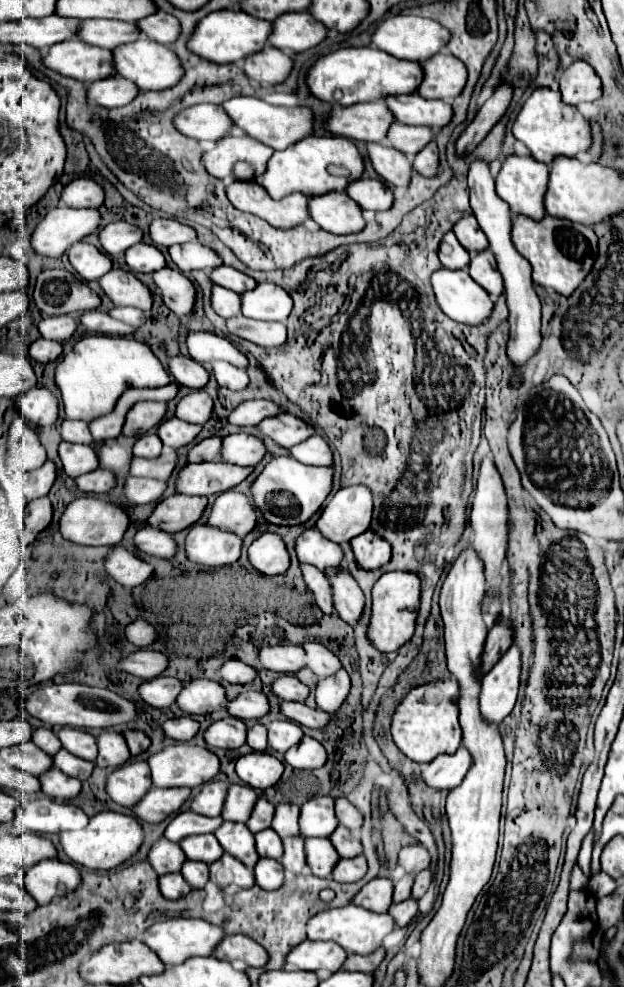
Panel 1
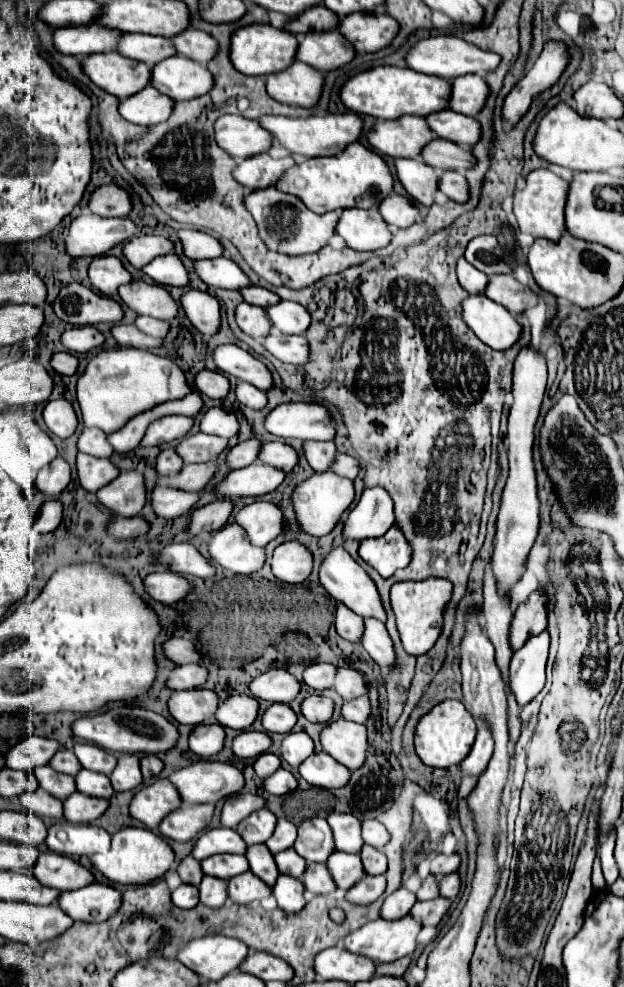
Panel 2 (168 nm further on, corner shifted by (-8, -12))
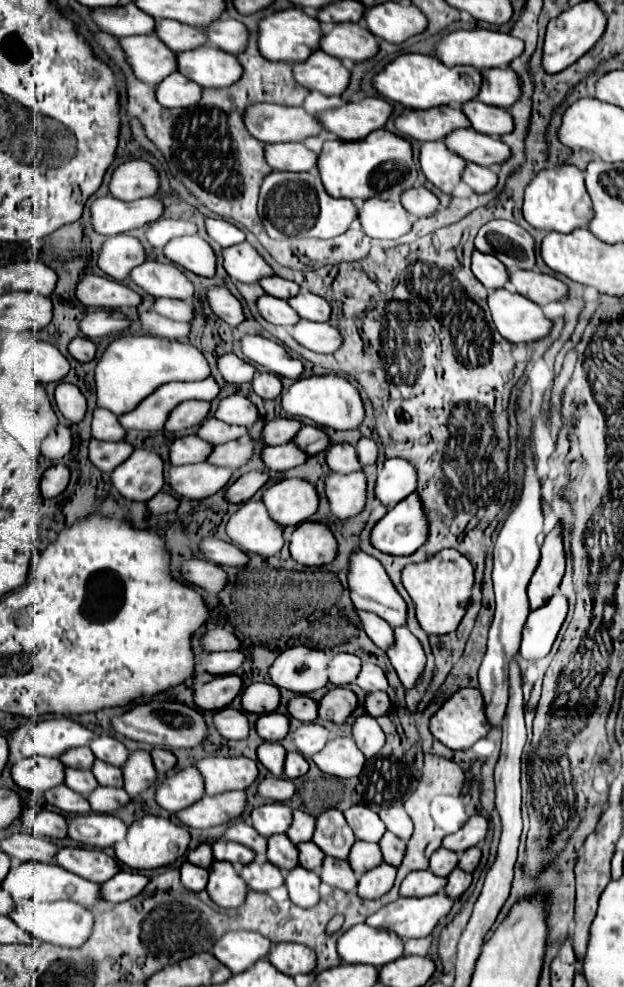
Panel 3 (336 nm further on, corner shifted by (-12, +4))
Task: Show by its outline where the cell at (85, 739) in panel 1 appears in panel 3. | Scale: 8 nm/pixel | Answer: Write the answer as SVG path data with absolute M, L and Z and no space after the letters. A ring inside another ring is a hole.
M97 736L89 742L89 748L95 754L95 758L113 766L123 766L127 760L127 748L113 736Z

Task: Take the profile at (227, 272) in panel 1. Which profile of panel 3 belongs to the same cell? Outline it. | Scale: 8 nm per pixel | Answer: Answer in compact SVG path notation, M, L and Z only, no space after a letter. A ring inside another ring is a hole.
M267 276L267 278L261 278L259 280L259 286L271 294L271 296L277 296L277 298L291 298L299 292L299 286L295 282L289 282L289 280L283 280L279 276Z

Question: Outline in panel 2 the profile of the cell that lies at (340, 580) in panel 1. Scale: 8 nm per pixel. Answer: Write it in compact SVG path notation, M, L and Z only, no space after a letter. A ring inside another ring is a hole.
M365 620L365 632L361 638L361 646L369 652L369 656L379 664L381 670L391 670L397 664L393 640L387 634L387 628L379 620Z

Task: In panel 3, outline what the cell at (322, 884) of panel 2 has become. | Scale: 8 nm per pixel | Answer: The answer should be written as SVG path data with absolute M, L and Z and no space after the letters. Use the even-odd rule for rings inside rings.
M331 856L323 858L319 876L323 878L325 884L341 890L351 890L357 884L357 876L351 872L351 866L347 864L347 860L339 860Z

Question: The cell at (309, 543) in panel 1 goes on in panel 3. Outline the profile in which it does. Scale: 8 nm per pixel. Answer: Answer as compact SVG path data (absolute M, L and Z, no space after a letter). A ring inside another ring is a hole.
M355 550L349 556L349 564L347 564L347 584L349 584L349 592L351 592L351 600L357 608L363 610L371 610L377 616L381 616L383 620L387 620L391 626L401 626L405 624L405 616L407 616L407 606L403 602L403 598L397 594L393 582L389 580L383 564L379 560L375 560L373 556L369 556L363 550Z

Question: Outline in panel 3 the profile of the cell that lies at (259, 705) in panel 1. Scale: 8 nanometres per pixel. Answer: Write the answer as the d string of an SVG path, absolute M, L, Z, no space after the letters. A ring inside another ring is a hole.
M295 694L287 702L287 710L289 710L289 716L293 716L301 722L313 722L317 718L317 702L313 702L305 694Z

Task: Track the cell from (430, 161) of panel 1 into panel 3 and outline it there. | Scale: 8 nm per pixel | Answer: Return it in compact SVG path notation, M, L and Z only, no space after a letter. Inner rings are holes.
M467 164L465 170L463 170L461 180L467 186L471 186L475 192L489 192L497 184L497 174L491 168L487 168L487 166Z

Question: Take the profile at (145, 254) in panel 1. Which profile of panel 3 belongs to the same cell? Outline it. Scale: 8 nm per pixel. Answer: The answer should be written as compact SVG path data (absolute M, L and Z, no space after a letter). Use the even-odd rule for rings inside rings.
M181 236L173 238L165 248L163 256L185 270L191 270L199 276L215 276L215 254L213 248L199 236Z

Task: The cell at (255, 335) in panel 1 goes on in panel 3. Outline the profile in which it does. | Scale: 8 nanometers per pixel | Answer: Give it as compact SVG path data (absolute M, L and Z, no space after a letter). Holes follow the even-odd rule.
M301 320L299 324L295 324L291 328L291 336L305 348L313 350L313 352L321 352L321 354L331 354L339 348L341 344L341 336L339 330L335 326L331 326L329 322L323 324L315 324L315 322L307 322Z

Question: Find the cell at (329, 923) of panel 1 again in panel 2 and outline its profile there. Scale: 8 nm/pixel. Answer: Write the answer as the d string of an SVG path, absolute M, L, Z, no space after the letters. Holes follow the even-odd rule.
M409 914L395 922L377 918L373 922L367 922L363 928L351 932L345 938L345 948L349 952L369 956L377 964L393 962L415 952L419 932L419 920Z

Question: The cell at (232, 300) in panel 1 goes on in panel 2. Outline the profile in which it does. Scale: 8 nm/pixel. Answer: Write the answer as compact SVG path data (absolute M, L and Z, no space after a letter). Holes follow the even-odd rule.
M241 302L237 306L237 324L245 334L257 340L267 338L271 332L271 320L267 320L267 310L247 302Z

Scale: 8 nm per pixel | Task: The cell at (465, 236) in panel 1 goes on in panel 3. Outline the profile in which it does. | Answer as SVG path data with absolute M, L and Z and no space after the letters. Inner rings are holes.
M491 220L479 228L475 248L499 258L507 270L531 270L535 264L535 240L519 224Z

